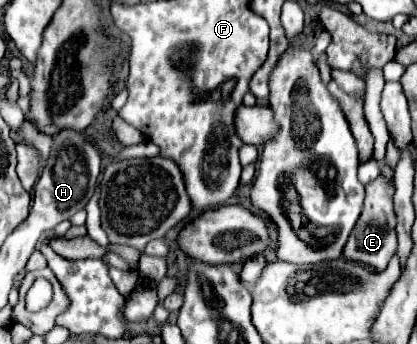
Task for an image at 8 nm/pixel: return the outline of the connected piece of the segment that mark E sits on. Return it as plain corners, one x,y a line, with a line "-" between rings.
378,176
374,182
370,182
366,186
366,198
364,198
364,208
362,208
360,220
356,222
356,228
352,230
352,236
348,238
348,244
344,248
344,258
366,264
366,266
374,268
374,272
382,272
398,248
396,232
394,232
396,216
394,216
394,208
392,208
392,192
394,192
394,186
388,184
382,176

